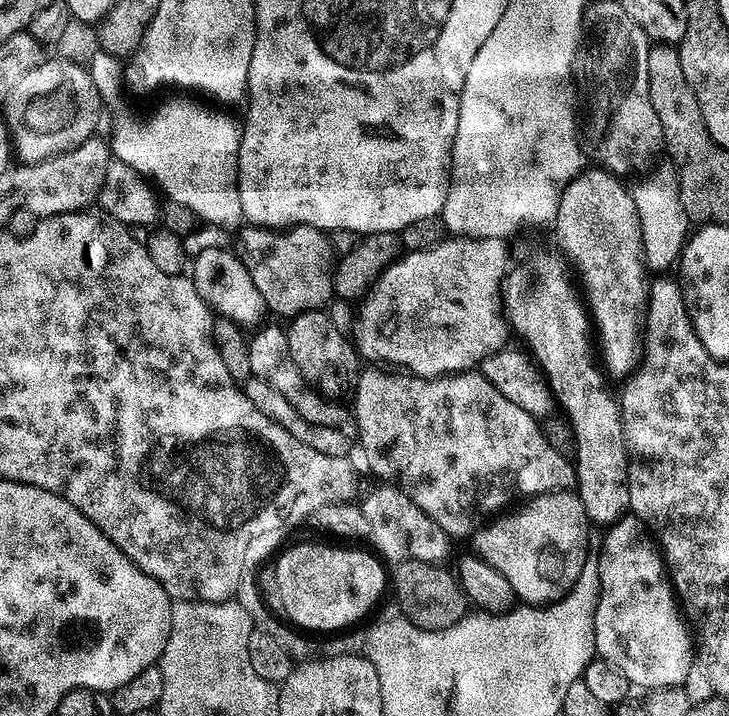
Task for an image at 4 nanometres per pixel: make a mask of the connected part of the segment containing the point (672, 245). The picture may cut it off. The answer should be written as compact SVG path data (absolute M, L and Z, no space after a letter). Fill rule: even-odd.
M664 162L657 172L650 173L637 188L633 187L631 194L638 206L644 263L653 273L667 273L664 271L679 261L680 253L683 252L690 235L690 221L680 201L680 182L675 167Z

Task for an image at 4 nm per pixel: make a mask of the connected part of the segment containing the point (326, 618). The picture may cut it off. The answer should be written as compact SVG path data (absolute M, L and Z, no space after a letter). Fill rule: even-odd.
M296 544L279 553L276 592L280 595L285 614L289 616L287 619L297 629L324 634L320 632L348 628L358 623L379 602L384 588L386 592L386 568L384 572L385 565L379 555L356 548L360 546L340 547L344 548L331 548L328 544Z

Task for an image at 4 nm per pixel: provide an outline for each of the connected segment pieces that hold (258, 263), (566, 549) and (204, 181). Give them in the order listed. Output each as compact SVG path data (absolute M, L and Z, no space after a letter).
M297 224L296 227L284 231L244 226L239 229L240 248L238 255L244 261L246 270L250 270L250 278L254 286L258 286L258 294L262 294L265 309L276 316L291 318L303 312L319 312L327 309L334 299L332 277L334 275L334 253L329 233L322 228Z
M572 490L544 492L540 496L531 497L525 504L528 505L518 509L517 512L509 511L507 514L497 515L491 522L485 523L483 528L474 533L470 543L476 547L473 548L475 555L494 570L498 570L502 578L506 578L517 601L528 606L552 604L555 600L562 599L582 574L582 566L590 551L588 545L590 521L579 495Z
M168 100L160 104L145 120L120 112L112 120L110 147L115 159L126 162L138 174L147 178L168 200L194 210L197 221L216 228L239 229L245 223L240 191L238 190L238 150L241 125L224 112L207 108L196 100Z

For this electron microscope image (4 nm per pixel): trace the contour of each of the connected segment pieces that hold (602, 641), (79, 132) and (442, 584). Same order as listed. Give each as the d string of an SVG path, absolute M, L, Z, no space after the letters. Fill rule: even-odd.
M625 514L607 529L604 541L598 545L600 553L600 597L598 606L594 614L594 634L596 635L596 651L599 659L610 662L626 674L626 678L632 681L637 689L651 690L654 688L678 688L687 680L687 675L694 671L694 636L682 615L681 605L678 603L678 597L673 589L672 581L669 580L664 563L663 555L658 551L658 545L651 532L648 531L642 521L634 515Z
M55 59L41 60L38 66L34 66L34 70L30 70L30 74L18 78L18 82L14 82L14 86L8 90L7 98L2 101L2 123L8 127L8 138L15 159L25 164L41 164L51 156L74 150L97 131L96 123L100 120L100 112L102 113L102 101L92 75L85 65L75 64L73 60Z
M402 560L390 572L390 588L396 591L399 611L410 623L426 630L446 630L464 616L469 615L470 601L460 586L459 579L452 576L440 564Z

